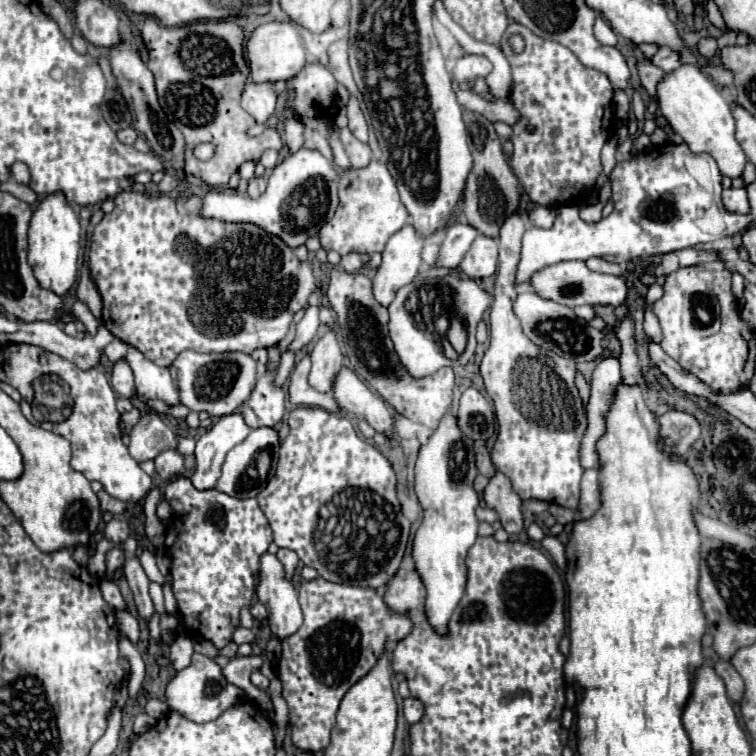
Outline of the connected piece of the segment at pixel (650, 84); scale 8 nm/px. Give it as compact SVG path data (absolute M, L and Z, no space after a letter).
M642 60L638 64L638 74L640 74L640 82L642 82L644 90L648 92L648 96L656 96L656 86L664 78L666 72L656 68L650 60Z

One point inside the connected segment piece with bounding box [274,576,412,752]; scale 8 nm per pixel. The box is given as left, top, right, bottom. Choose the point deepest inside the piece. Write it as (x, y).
(345, 630)

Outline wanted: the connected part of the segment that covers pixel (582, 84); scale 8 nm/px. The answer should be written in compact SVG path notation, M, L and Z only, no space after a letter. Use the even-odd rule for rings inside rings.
M510 24L502 36L502 50L512 66L512 92L510 100L520 110L520 120L514 124L514 156L510 158L512 170L528 194L532 202L544 206L558 206L558 204L582 204L584 190L596 184L598 174L602 172L600 164L600 150L608 140L614 128L614 114L612 114L612 94L614 88L606 74L582 66L582 62L562 44L544 40L536 36L532 30L524 28L522 24ZM520 34L524 38L524 50L516 54L510 46L510 36Z

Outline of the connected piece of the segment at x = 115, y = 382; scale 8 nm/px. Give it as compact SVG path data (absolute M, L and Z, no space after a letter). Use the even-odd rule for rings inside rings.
M122 358L118 362L114 362L112 374L110 374L110 384L114 386L114 390L124 396L124 398L134 398L136 396L136 386L134 386L134 374L132 368L128 366L128 362Z

